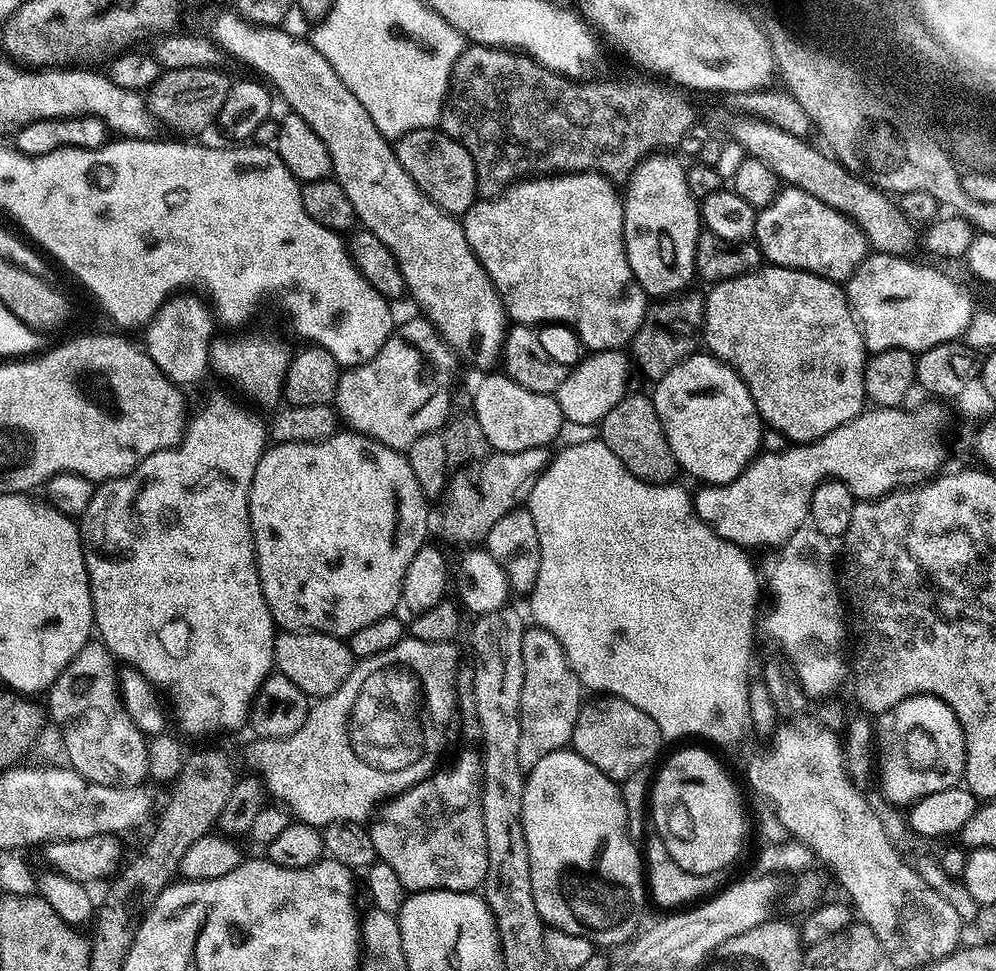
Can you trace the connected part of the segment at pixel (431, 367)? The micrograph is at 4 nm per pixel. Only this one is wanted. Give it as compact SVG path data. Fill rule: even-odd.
M427 318L420 319L412 320L401 328L399 325L398 330L393 331L384 343L382 350L378 350L378 354L370 358L367 364L358 364L355 368L341 371L340 381L336 387L334 407L337 417L343 423L345 420L348 423L345 425L351 431L369 436L371 440L380 440L386 446L397 450L407 450L418 438L431 432L440 432L454 404L454 387L452 388L451 384L454 353L438 338L432 321ZM416 344L432 344L432 364L420 353L420 348Z

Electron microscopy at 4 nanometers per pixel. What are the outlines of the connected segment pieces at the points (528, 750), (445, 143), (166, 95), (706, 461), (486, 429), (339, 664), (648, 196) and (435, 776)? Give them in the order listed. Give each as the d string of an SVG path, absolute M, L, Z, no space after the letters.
M539 626L524 629L522 670L524 677L518 730L518 766L527 770L538 766L546 754L565 751L571 745L574 722L578 722L582 707L582 685L554 634Z
M420 128L417 131L420 136L424 136L424 144L416 144L416 148L412 148L412 144L404 144L398 140L395 145L396 159L410 174L411 180L438 207L448 215L462 216L478 198L473 159L460 143L449 137L444 140L444 132L440 131L438 135L432 136L432 128Z
M217 67L170 68L161 71L160 76L146 93L146 103L157 125L165 124L180 138L196 138L199 132L217 123L226 94L232 89L233 81L227 80Z
M693 354L674 370L655 381L650 395L658 410L658 418L662 422L662 430L666 434L666 442L670 442L670 450L674 454L677 465L684 468L704 486L729 484L738 478L756 459L762 448L762 421L754 406L754 398L750 398L750 390L746 390L746 382L729 364L711 354Z
M507 374L499 375L486 377L477 386L476 392L471 393L472 411L478 418L478 426L482 426L482 434L486 434L489 449L521 452L552 446L560 427L566 424L555 395L526 390L526 386L518 386L518 382L514 382Z
M281 631L274 642L274 668L279 675L290 678L298 690L310 698L334 694L352 672L354 657L341 637L325 632Z
M672 154L645 156L643 162L641 162L641 164L634 169L631 176L628 177L626 187L628 187L628 193L625 191L622 196L624 201L624 253L628 256L628 261L630 262L632 279L642 286L644 295L649 298L667 298L685 291L685 289L691 285L688 283L694 280L696 276L696 243L702 231L698 201L695 200L688 189L688 173L685 165L680 165L679 162L672 157Z
M472 756L453 768L437 770L414 787L379 805L371 821L370 835L379 863L390 866L398 874L405 893L414 892L476 892L486 878L488 851L486 830L480 813L480 784L482 768Z

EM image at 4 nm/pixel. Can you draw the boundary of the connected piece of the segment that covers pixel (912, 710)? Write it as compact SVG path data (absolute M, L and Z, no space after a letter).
M911 696L879 717L874 744L878 749L879 791L895 806L911 806L926 794L957 787L964 778L964 735L962 726L936 696Z

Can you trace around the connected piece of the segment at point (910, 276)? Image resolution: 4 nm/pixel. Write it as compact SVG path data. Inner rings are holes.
M885 252L869 254L846 282L848 305L852 308L852 316L856 319L864 347L869 353L901 348L919 354L939 344L959 341L970 322L974 311L971 298L944 273L934 268L919 268L910 261L903 256L891 256Z

